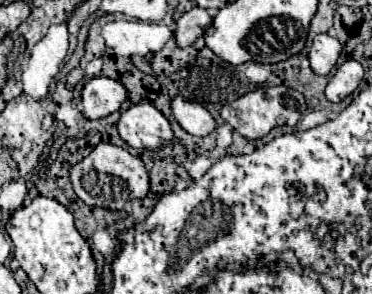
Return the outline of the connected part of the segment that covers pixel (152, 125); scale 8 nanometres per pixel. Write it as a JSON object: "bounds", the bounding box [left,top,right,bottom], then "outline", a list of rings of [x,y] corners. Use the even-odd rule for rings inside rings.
{"bounds":[118,101,172,149],"outline":[[[148,101],[136,103],[120,115],[118,133],[134,149],[156,149],[172,139],[168,119]]]}

